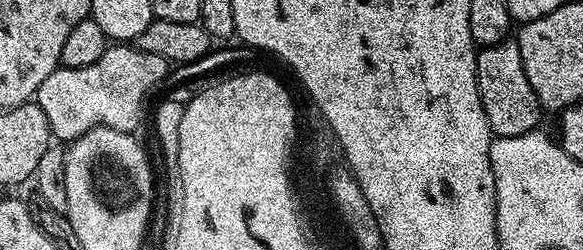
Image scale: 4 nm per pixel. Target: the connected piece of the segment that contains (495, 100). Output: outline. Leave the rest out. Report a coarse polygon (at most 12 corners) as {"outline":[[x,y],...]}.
{"outline":[[516,40],[478,49],[477,83],[496,137],[532,134],[541,101]]}

